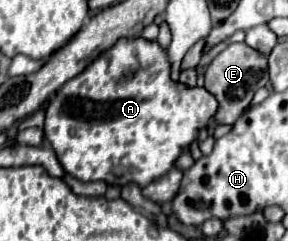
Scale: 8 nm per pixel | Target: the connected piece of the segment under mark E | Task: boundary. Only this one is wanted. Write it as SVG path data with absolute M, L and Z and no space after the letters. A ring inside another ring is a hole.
M245 42L239 44L229 44L219 56L215 56L211 60L211 64L205 68L205 90L209 94L215 96L217 100L217 112L213 114L211 122L215 126L223 126L223 124L233 124L243 110L251 104L251 98L255 94L257 88L267 86L269 76L265 74L267 70L267 56L261 58L261 54L257 54L257 50L249 48Z

